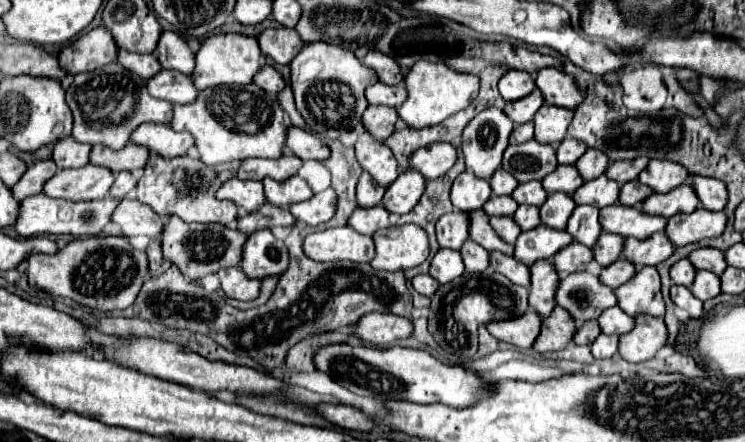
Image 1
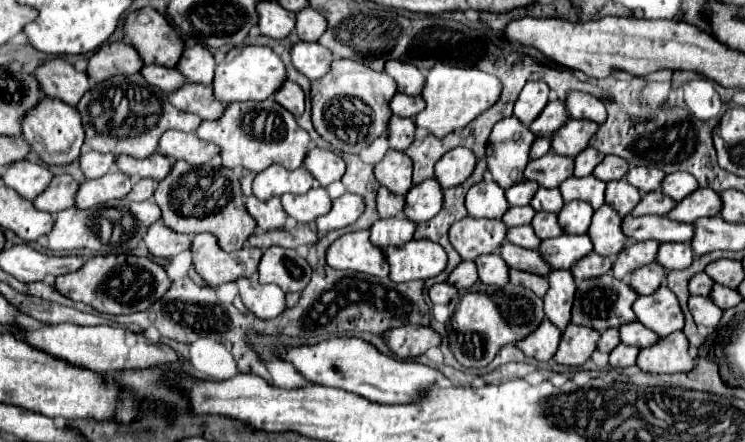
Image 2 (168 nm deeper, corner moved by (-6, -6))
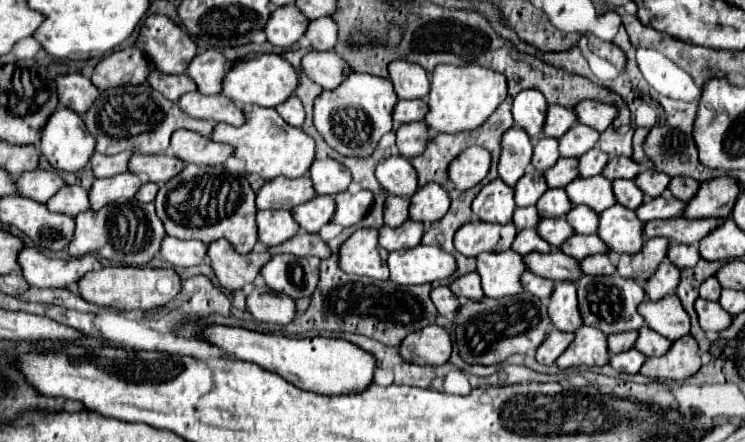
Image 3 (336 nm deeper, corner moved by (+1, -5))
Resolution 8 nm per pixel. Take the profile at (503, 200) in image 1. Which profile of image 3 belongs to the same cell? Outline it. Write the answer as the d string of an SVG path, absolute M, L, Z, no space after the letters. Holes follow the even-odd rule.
M518 207L514 211L512 223L514 223L514 227L518 227L518 231L526 229L526 227L536 227L536 221L538 221L536 207Z

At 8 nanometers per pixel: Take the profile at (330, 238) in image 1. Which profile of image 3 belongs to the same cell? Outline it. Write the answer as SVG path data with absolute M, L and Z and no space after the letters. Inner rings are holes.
M378 229L354 231L338 251L338 265L346 273L366 275L372 279L388 279L388 267L382 263L378 249Z

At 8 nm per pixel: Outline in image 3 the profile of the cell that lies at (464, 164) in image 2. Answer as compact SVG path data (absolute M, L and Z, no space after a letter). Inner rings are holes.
M468 147L450 163L450 169L446 169L446 175L450 183L456 189L470 189L476 183L480 183L490 169L490 153L482 147Z

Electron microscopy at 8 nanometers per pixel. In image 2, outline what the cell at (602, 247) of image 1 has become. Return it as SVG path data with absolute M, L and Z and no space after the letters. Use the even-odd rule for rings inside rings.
M647 240L647 242L631 242L629 248L625 248L625 252L621 252L613 264L613 276L617 278L627 278L629 272L647 266L655 260L659 250L659 242L657 240Z

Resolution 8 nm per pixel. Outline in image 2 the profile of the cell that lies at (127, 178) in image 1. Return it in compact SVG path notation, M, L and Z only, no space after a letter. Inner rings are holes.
M143 178L139 180L135 186L133 186L133 192L129 192L129 200L149 200L155 192L155 186L157 182L155 180L149 180L149 178Z

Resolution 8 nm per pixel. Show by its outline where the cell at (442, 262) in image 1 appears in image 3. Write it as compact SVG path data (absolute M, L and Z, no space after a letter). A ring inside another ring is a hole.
M466 273L458 279L452 281L450 289L460 295L460 297L472 297L472 299L482 299L482 287L480 287L480 277L476 273Z

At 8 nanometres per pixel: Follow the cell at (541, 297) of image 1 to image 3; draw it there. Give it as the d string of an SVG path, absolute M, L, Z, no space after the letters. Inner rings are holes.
M570 281L556 283L556 287L550 295L548 315L554 323L554 327L560 331L576 331L582 325L574 283L570 283Z

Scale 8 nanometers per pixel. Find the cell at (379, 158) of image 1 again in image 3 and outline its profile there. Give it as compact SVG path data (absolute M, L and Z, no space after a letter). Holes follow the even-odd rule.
M402 155L380 161L376 165L376 179L388 193L400 195L400 197L410 197L418 189L416 171L410 165L410 161Z

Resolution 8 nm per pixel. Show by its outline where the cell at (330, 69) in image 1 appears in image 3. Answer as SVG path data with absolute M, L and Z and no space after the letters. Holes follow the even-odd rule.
M350 73L336 89L322 91L314 101L314 127L324 141L348 157L368 157L380 137L392 129L392 109L398 97L392 83L368 73Z

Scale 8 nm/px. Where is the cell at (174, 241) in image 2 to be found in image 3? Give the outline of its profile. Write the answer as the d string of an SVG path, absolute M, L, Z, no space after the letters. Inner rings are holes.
M166 235L166 239L162 239L160 257L174 267L192 267L202 263L206 257L206 245L200 241L184 241Z

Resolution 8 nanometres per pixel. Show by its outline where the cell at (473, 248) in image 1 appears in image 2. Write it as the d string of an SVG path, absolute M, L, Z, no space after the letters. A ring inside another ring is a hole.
M487 254L479 256L475 260L477 270L479 270L479 280L489 286L503 288L509 282L509 266L499 254Z

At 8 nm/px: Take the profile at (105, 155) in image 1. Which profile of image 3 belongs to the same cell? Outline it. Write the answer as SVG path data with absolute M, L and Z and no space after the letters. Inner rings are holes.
M172 153L160 155L132 155L128 163L128 171L134 175L144 175L148 181L164 183L182 171L182 161L176 159Z

